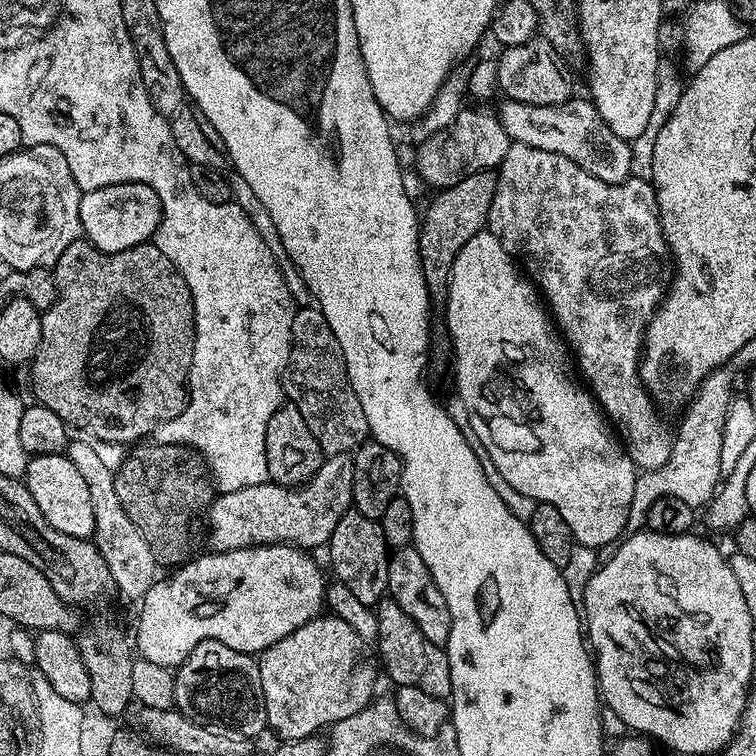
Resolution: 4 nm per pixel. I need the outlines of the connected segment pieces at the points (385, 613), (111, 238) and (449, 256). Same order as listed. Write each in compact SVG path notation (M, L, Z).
M385 598L375 605L378 634L378 660L382 665L383 675L393 680L393 685L402 688L417 688L426 694L443 698L451 697L452 679L450 678L450 662L448 653L441 645L430 642L422 630L418 630L418 622L398 606L390 598Z
M114 183L93 188L81 195L79 218L81 231L89 243L103 252L116 253L138 245L141 239L153 235L164 216L161 199L154 189L144 183Z
M479 172L470 174L470 178L462 178L462 182L454 182L454 186L441 188L436 196L428 204L428 209L423 209L420 220L420 261L422 262L422 274L426 278L429 297L433 301L447 301L450 278L454 270L454 258L458 258L458 250L474 238L474 234L485 231L490 214L490 202L494 202L494 190L496 189L496 172Z

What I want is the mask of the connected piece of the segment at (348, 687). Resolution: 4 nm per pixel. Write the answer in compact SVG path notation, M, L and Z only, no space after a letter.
M321 614L310 622L304 623L298 628L298 630L287 635L286 638L280 639L274 644L274 646L270 646L266 651L262 652L259 655L258 663L260 666L260 673L262 674L264 701L266 702L267 708L265 712L265 721L267 722L269 729L271 730L272 728L280 736L279 739L286 742L301 740L304 737L315 735L318 731L321 731L320 728L322 726L330 726L341 721L342 718L348 718L351 714L356 714L359 710L364 709L365 706L370 704L375 697L377 691L377 689L375 690L376 680L377 678L380 678L378 660L375 656L373 647L369 644L369 641L362 639L361 635L358 634L356 630L350 627L348 623L342 621L340 616L335 614Z

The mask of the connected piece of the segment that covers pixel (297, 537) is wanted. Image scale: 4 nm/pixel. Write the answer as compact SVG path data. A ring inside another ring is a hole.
M348 454L327 457L315 479L299 490L283 488L280 484L269 482L246 486L233 492L221 491L220 497L208 508L208 540L212 543L211 551L242 550L252 548L255 544L291 544L292 547L301 550L323 549L340 524L340 519L347 516L352 508L352 483L354 482L352 459L353 457Z

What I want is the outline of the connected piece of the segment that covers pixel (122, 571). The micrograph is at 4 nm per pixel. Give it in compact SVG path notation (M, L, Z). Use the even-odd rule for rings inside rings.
M73 439L66 449L66 455L70 462L74 462L74 466L78 466L78 474L86 478L86 486L90 486L90 502L94 502L94 543L106 558L106 564L113 574L115 589L120 596L122 594L140 598L148 591L158 574L155 572L154 549L144 537L144 531L132 521L122 502L118 500L113 469L108 469L107 462L95 448L97 445L92 444Z

